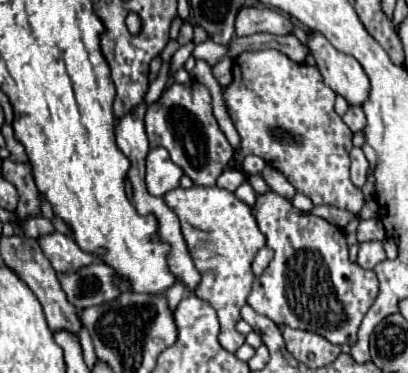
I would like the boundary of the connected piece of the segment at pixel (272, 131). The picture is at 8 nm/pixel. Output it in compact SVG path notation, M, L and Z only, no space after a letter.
M261 50L261 52L243 52L233 60L233 82L223 90L223 98L229 110L229 116L241 136L241 152L235 156L243 160L247 154L261 156L267 164L277 168L297 192L303 192L313 200L315 206L327 204L343 208L349 212L359 212L365 206L363 192L351 182L349 176L349 150L351 150L351 130L333 110L335 92L323 84L317 66L297 64L279 50Z

